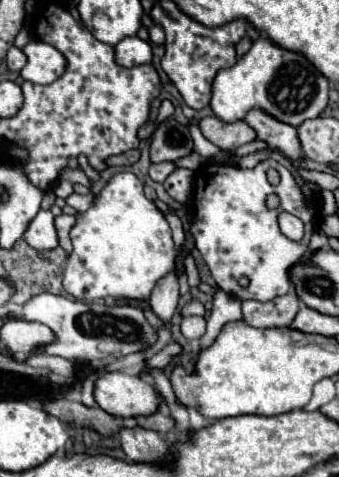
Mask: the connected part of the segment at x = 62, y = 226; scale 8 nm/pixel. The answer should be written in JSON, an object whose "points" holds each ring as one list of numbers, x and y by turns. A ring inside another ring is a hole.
{"points":[[59,215,59,217,55,217,55,227,57,227,57,231,59,231,59,245,61,245,67,253,73,251,73,245,71,245,71,239,69,239,69,231,73,229,75,221,77,221,75,215]]}

